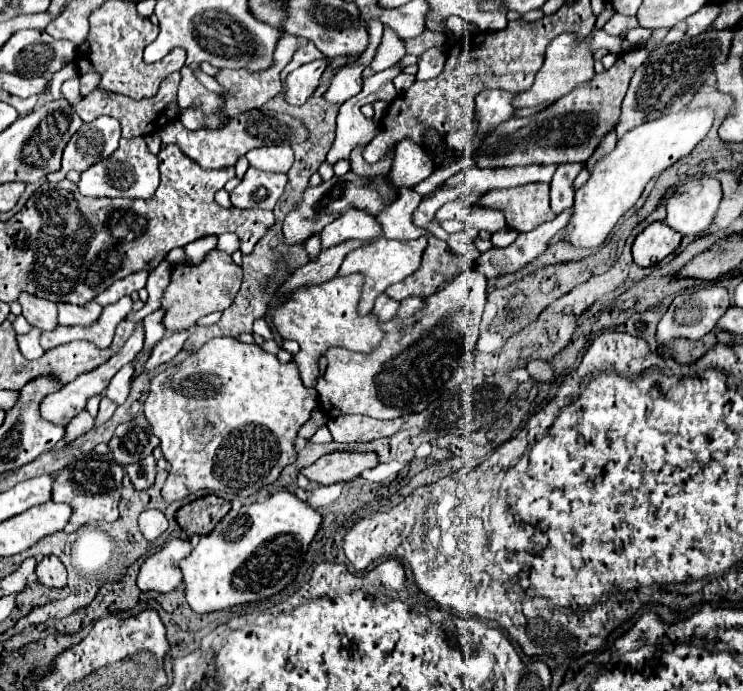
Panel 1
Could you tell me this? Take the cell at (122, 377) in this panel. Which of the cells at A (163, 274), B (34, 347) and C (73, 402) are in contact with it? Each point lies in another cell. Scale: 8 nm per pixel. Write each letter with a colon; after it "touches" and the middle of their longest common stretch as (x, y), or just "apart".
A: apart
B: apart
C: touches (114, 375)

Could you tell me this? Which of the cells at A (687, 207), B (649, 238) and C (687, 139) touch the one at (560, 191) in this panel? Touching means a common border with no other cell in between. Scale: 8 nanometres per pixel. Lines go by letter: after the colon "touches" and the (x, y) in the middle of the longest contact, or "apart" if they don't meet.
A: apart
B: apart
C: touches (572, 199)

